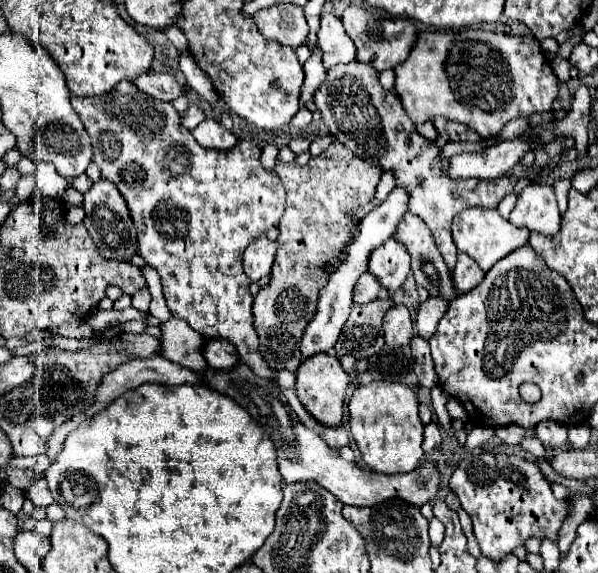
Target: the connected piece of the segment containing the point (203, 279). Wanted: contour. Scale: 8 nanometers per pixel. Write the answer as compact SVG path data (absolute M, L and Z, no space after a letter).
M121 81L111 93L105 93L101 97L71 97L71 105L73 109L79 113L87 135L91 137L91 145L93 145L93 163L101 169L101 175L109 181L113 181L117 185L117 189L123 193L123 199L129 207L129 215L133 217L133 225L137 225L137 253L145 259L145 263L153 269L157 269L159 277L161 277L161 285L163 285L163 295L167 301L169 311L179 317L185 319L197 333L201 333L205 339L225 339L229 343L235 345L239 359L249 365L253 369L253 373L257 373L259 377L265 377L265 373L275 373L267 367L267 363L263 361L261 353L259 353L259 339L257 333L253 329L253 313L251 313L251 303L253 303L253 295L249 293L249 277L245 277L243 271L243 251L245 247L257 239L263 237L265 231L269 227L277 227L283 211L285 211L285 187L281 185L281 179L277 177L275 171L265 171L261 167L261 149L257 147L257 143L241 139L233 149L229 151L219 151L219 149L205 149L201 145L197 145L195 137L191 135L191 131L183 129L179 125L179 113L175 111L175 107L171 103L165 101L157 101L153 97L149 97L147 93L141 93L135 85L131 85L131 81Z

